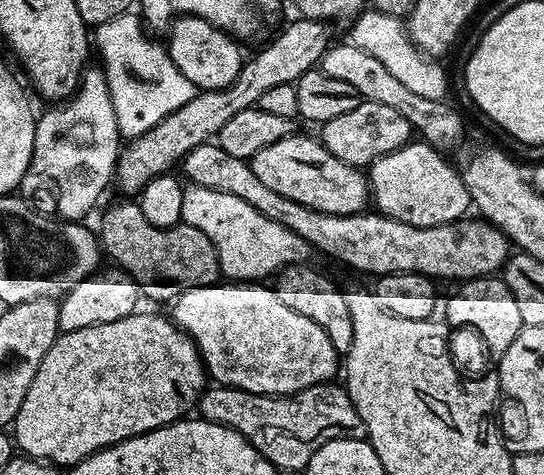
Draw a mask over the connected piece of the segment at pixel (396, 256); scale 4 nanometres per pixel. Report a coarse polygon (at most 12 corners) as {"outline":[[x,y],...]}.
{"outline":[[213,141],[184,157],[192,186],[240,197],[372,277],[468,281],[500,272],[509,238],[480,217],[416,227],[319,213]]}

